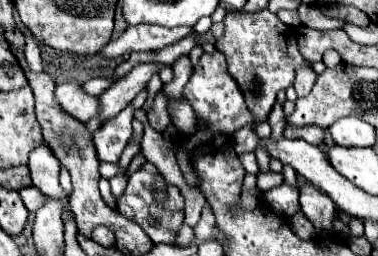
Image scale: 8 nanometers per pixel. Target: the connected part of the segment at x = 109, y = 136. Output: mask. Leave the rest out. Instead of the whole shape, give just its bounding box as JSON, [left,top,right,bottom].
[93,88,147,163]

